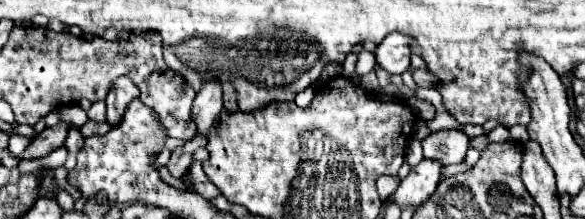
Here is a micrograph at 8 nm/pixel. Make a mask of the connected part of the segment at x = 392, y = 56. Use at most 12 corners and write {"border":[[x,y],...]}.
{"border":[[390,33],[376,49],[388,73],[410,67],[410,37]]}

